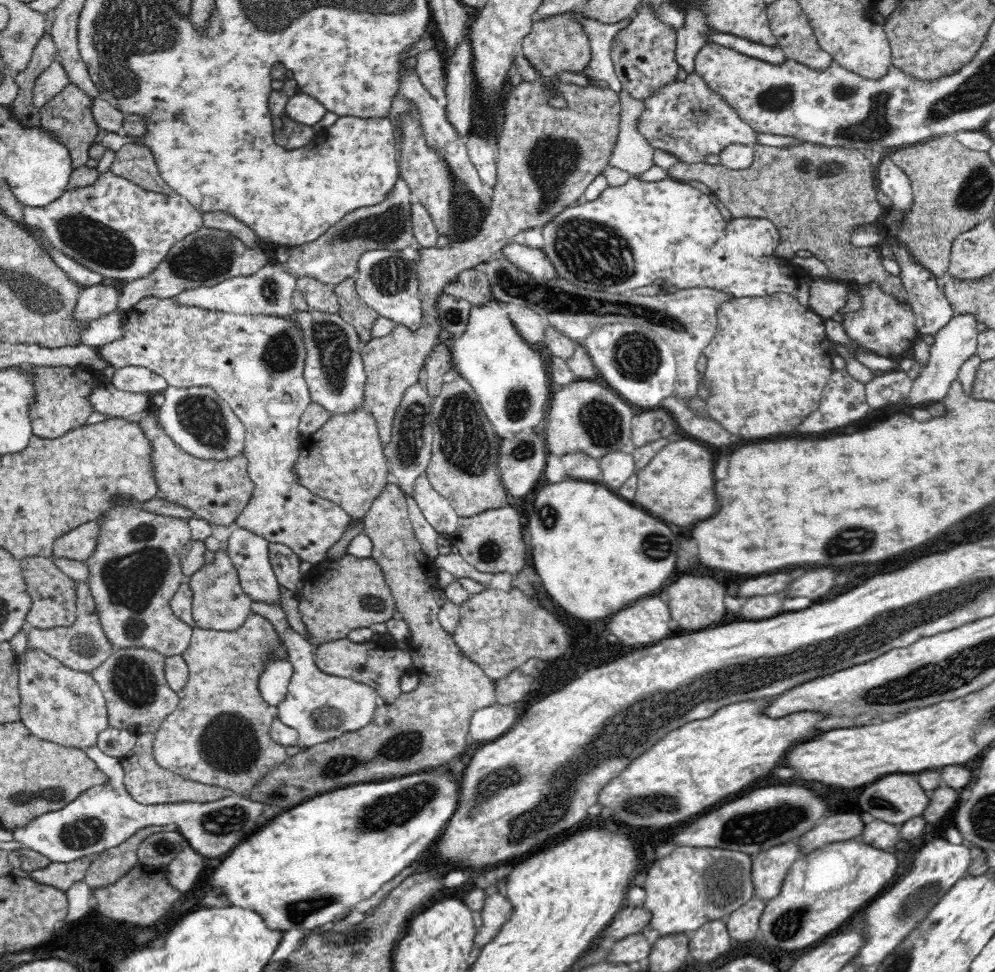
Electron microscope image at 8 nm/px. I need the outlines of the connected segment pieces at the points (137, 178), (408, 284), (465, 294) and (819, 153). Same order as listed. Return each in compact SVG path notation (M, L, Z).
M128 143L115 151L110 170L116 176L122 176L144 190L168 196L174 193L172 187L160 176L152 151L142 145Z
M376 249L368 251L356 267L358 278L355 279L355 289L362 302L373 308L379 316L394 320L412 332L421 327L424 313L415 263L408 261L402 251Z
M475 269L462 270L450 284L444 287L443 292L467 300L474 307L487 305L494 300L487 275Z
M759 142L752 146L753 161L748 168L732 170L722 163L716 165L704 162L688 164L680 161L667 170L668 176L677 181L688 182L697 180L715 191L715 196L729 209L734 218L768 218L780 230L780 242L776 258L790 261L797 250L810 251L824 262L831 272L831 276L857 284L877 282L881 290L906 300L909 298L900 276L888 273L882 264L882 257L878 246L856 247L848 241L854 227L869 226L878 223L882 213L889 212L890 198L876 187L876 166L856 148L847 146L824 146L822 144L802 144L798 147L780 147L761 145Z

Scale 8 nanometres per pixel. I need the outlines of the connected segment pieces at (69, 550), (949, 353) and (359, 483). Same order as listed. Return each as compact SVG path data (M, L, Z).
M90 521L67 532L53 542L52 554L60 558L86 561L96 548L98 521Z
M970 314L957 315L940 332L933 335L934 344L930 347L928 364L921 369L919 376L913 380L907 396L910 408L926 408L930 403L946 398L952 382L957 379L960 366L966 359L977 354L977 336L979 335L976 319Z
M358 406L344 414L331 414L328 421L315 433L304 438L295 466L292 468L296 481L316 497L328 499L343 508L352 518L361 519L370 510L371 503L389 484L390 467L386 448L380 441L380 431L374 415Z

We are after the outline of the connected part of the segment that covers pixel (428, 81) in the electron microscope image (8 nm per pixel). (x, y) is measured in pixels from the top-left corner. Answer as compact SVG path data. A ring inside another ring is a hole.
M432 49L425 53L418 53L416 56L417 66L415 72L419 76L420 82L428 93L435 99L445 97L444 74L445 62L442 55Z

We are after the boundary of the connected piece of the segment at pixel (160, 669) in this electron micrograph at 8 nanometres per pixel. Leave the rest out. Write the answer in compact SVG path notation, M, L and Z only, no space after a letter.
M146 648L116 649L100 666L90 672L105 697L110 727L126 729L135 735L155 733L162 721L172 714L172 711L177 710L179 694L172 690L166 680L164 660L164 655Z

